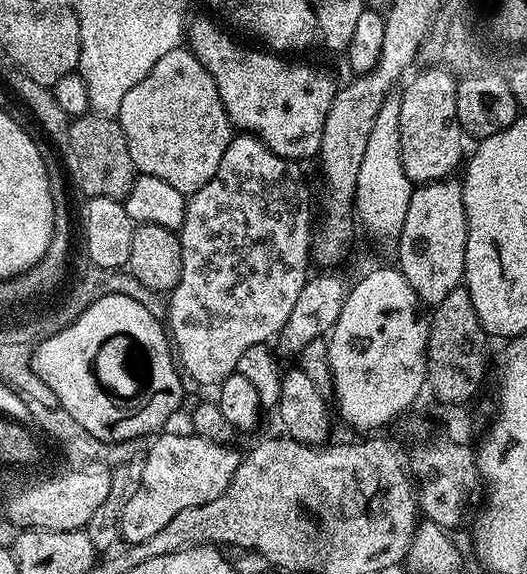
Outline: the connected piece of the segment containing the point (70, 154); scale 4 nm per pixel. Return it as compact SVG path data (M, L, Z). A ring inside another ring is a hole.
M87 113L73 118L68 124L68 138L62 145L62 158L71 185L89 198L115 198L122 200L137 176L134 160L130 160L130 148L126 148L126 136L116 118Z

